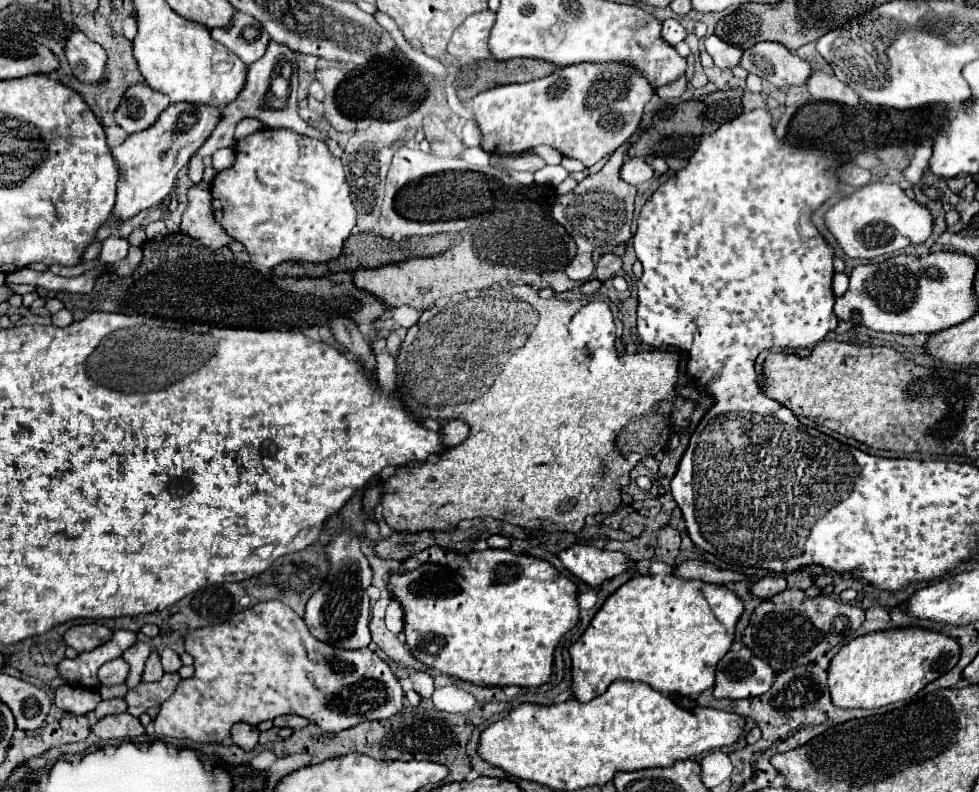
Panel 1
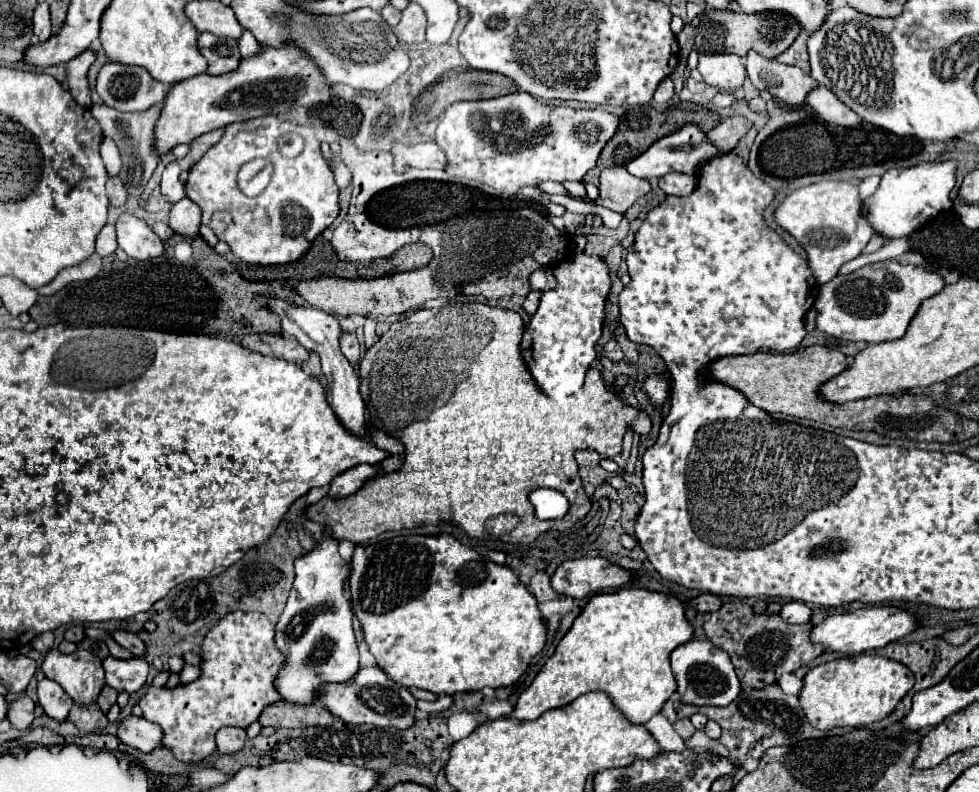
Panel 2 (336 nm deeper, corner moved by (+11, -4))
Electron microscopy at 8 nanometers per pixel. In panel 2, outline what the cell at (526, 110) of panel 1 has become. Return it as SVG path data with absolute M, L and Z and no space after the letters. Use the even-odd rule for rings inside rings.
M514 92L492 100L470 100L450 104L440 116L436 144L448 156L446 172L458 178L470 178L496 190L518 192L522 186L536 186L542 180L582 180L598 162L606 142L616 134L618 118L610 112L576 112L568 106L550 106L528 92Z

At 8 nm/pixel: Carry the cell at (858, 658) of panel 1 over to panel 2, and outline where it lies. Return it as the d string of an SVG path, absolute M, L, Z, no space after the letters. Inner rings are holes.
M872 654L844 656L840 660L810 668L804 676L800 706L810 724L820 730L830 730L836 726L860 728L886 718L912 688L912 682L912 670L908 670L902 662Z

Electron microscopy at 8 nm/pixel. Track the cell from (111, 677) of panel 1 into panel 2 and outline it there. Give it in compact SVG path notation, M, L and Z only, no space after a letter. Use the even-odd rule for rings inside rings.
M108 656L102 666L106 670L106 684L118 692L138 692L148 678L148 662L144 658L118 660Z

